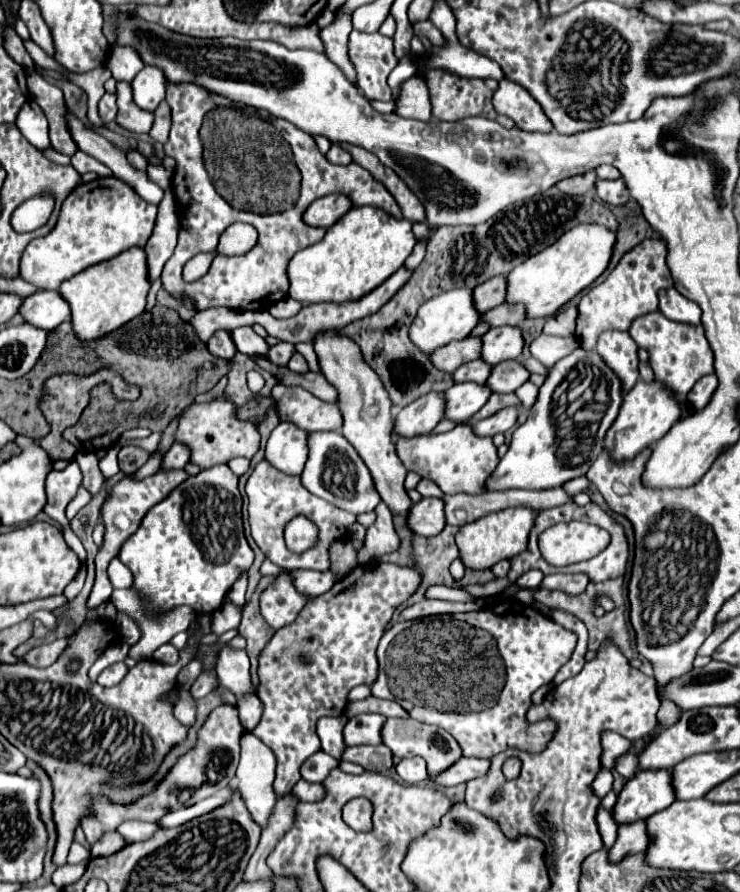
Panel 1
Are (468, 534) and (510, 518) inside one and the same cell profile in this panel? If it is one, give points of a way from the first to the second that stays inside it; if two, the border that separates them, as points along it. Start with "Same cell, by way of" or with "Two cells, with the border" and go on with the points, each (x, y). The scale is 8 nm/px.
Same cell, by way of (489, 520)

